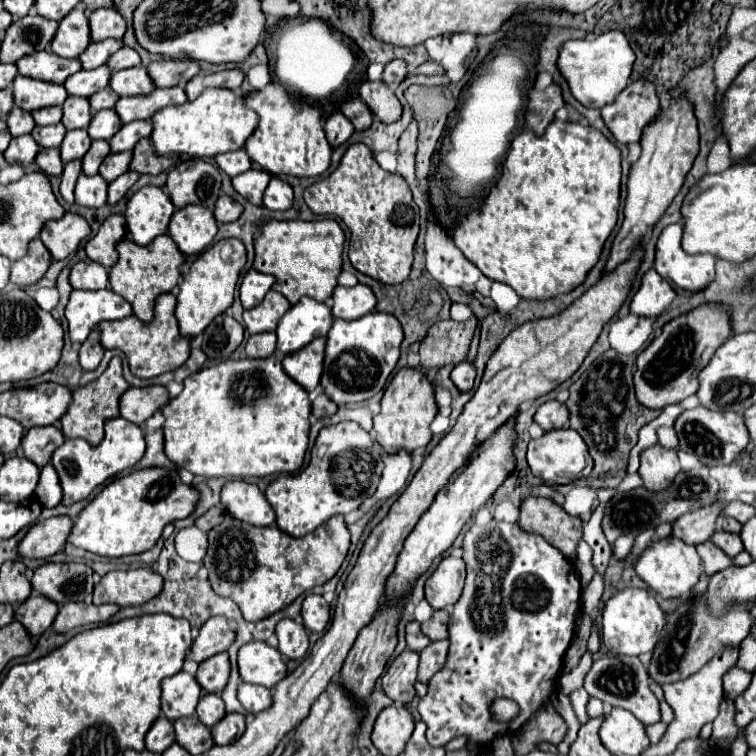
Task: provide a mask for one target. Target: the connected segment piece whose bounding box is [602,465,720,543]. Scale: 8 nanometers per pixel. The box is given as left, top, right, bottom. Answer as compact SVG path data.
M702 465L692 471L678 473L674 483L660 493L652 493L644 487L616 493L606 505L604 519L602 519L602 531L608 539L608 543L614 543L620 535L640 535L644 529L652 529L660 523L674 523L680 515L684 515L688 511L712 507L718 501L718 491L720 491L718 483L710 477L708 467Z

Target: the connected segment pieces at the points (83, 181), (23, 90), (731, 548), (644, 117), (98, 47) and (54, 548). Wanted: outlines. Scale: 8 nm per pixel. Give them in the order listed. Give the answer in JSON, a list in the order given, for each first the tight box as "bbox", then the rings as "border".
[{"bbox":[76,175,108,207],"border":[[[80,175],[76,181],[76,203],[82,207],[102,207],[106,203],[108,183],[100,175]]]},{"bbox":[12,75,68,111],"border":[[[18,75],[12,85],[14,85],[14,103],[24,111],[62,105],[64,99],[68,97],[62,85],[52,85],[48,81],[36,81],[24,75]]]},{"bbox":[712,531,744,557],"border":[[[716,531],[712,535],[712,543],[716,543],[728,557],[736,557],[744,547],[740,541],[738,533],[728,533],[728,531]]]},{"bbox":[602,79,660,143],"border":[[[646,79],[632,81],[614,103],[602,107],[602,119],[618,143],[640,143],[644,129],[660,115],[654,85]]]},{"bbox":[78,41,122,69],"border":[[[100,41],[100,43],[90,43],[78,57],[82,63],[82,69],[96,69],[108,61],[108,57],[122,47],[122,41]]]},{"bbox":[18,517,72,559],"border":[[[52,517],[34,523],[24,539],[18,543],[18,555],[28,559],[44,559],[64,549],[66,537],[72,529],[70,517]]]}]

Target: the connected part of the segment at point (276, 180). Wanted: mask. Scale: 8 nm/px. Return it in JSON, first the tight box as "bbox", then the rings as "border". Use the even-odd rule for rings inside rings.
{"bbox":[264,175,292,211],"border":[[[272,175],[268,187],[266,187],[266,193],[264,193],[264,207],[272,209],[272,211],[286,211],[292,207],[292,187],[282,181],[280,177]]]}

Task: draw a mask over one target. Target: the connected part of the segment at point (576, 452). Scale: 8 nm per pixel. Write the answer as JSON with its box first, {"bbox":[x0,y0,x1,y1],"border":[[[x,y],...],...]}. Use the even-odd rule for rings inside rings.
{"bbox":[528,429,594,483],"border":[[[560,429],[560,431],[548,431],[538,439],[532,439],[528,445],[528,465],[530,471],[540,477],[542,481],[554,481],[554,483],[572,483],[580,477],[588,477],[594,469],[594,461],[588,453],[588,447],[584,439],[574,429]]]}

